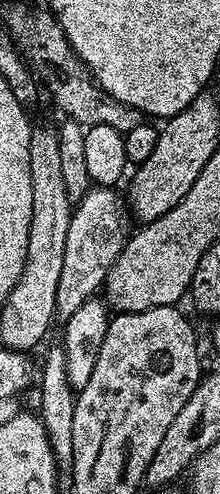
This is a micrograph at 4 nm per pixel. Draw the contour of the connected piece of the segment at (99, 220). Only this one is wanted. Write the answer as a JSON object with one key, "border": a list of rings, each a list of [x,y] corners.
{"border":[[[92,186],[74,204],[69,221],[69,237],[65,237],[65,262],[61,264],[61,281],[57,281],[57,305],[55,306],[56,320],[65,321],[85,305],[87,299],[96,294],[95,291],[104,286],[107,274],[113,269],[117,257],[123,246],[127,244],[129,230],[127,231],[127,219],[129,220],[129,207],[122,194],[118,190],[109,187]]]}

